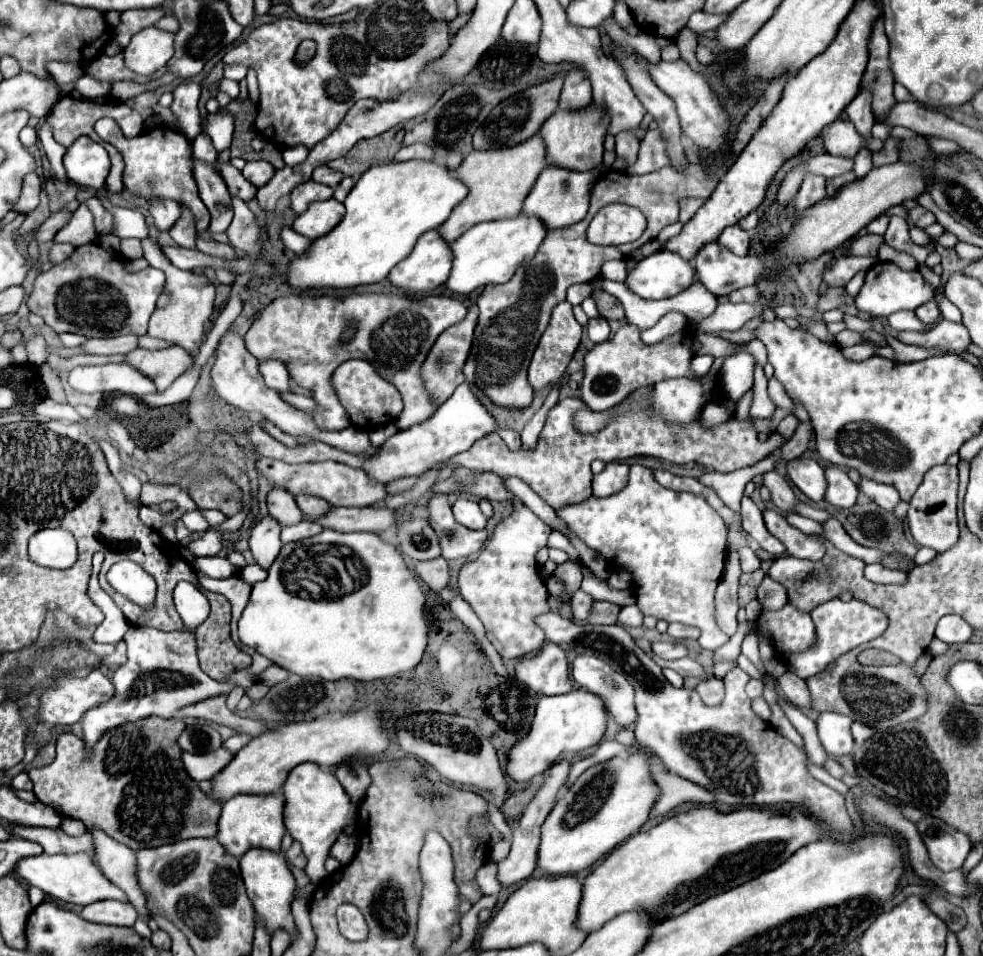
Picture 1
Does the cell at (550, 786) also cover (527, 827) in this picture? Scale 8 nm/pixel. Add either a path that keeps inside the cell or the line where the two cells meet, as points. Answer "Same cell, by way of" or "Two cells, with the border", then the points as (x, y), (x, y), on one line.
Same cell, by way of (533, 813)

